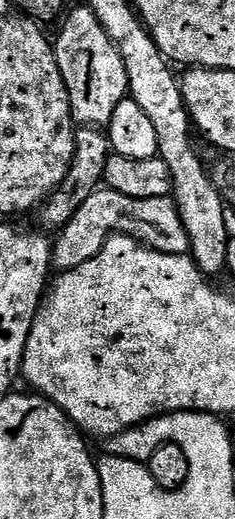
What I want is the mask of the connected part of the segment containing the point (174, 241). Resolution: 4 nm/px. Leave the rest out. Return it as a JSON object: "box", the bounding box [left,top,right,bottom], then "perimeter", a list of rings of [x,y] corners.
{"box":[52,187,190,271],"perimeter":[[[107,187],[99,188],[91,195],[88,203],[72,215],[72,219],[63,225],[52,245],[52,265],[55,270],[65,271],[80,267],[80,263],[88,263],[104,247],[111,235],[121,235],[136,239],[148,249],[161,253],[190,252],[188,233],[184,231],[184,223],[178,214],[173,196],[152,199],[134,199],[122,195]]]}

